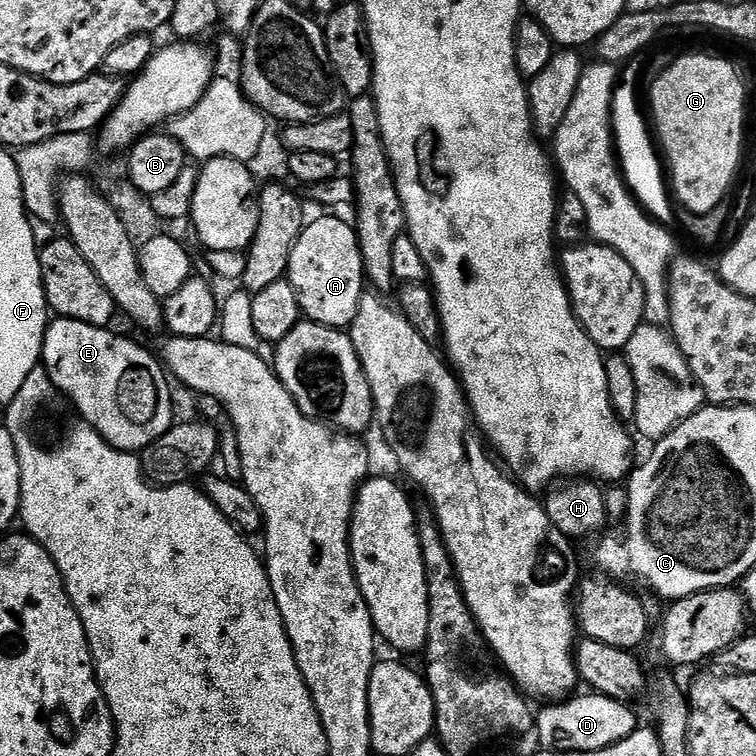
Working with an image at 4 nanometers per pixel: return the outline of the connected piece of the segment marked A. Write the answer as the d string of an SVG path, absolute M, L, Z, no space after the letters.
M320 214L317 220L309 219L305 223L300 236L294 242L294 250L290 250L290 266L287 282L294 286L294 294L300 303L301 313L315 324L325 324L328 328L347 329L358 314L358 302L366 291L364 275L364 259L360 253L360 243L356 237L356 229L351 223L339 220L336 214Z

